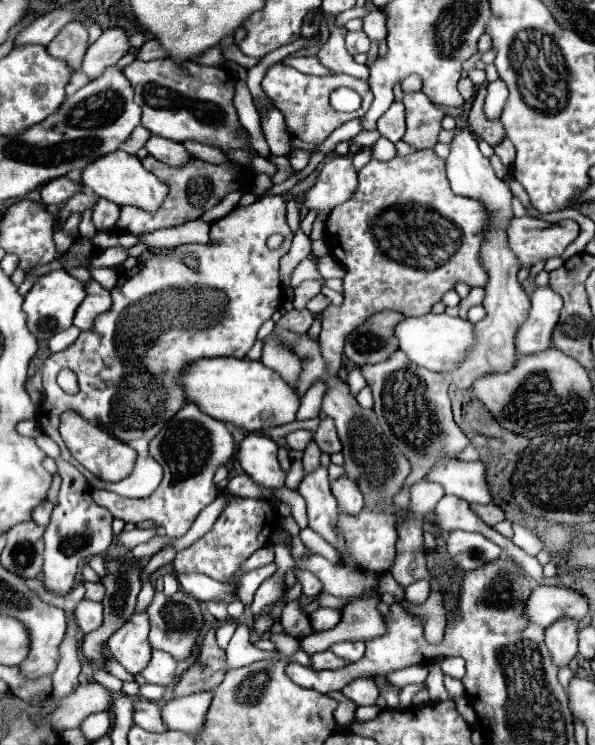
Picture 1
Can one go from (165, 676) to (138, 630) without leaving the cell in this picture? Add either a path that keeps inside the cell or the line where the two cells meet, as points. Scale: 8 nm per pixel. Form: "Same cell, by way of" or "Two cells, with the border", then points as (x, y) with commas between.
Two cells, with the border (141, 674), (144, 672), (144, 669), (148, 667), (153, 650)

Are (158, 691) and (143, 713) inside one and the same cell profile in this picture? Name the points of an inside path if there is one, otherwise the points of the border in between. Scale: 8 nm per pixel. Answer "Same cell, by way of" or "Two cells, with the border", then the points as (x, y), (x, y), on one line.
Two cells, with the border (139, 697), (143, 699), (148, 699), (149, 701), (160, 702)

